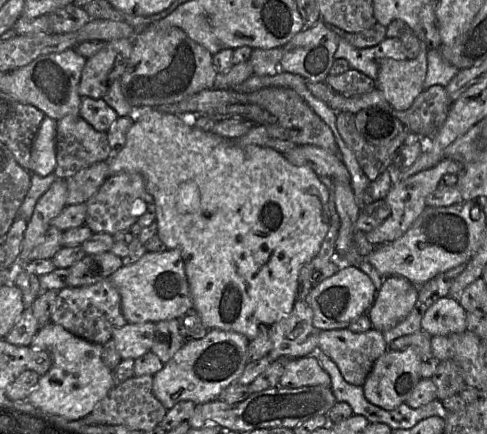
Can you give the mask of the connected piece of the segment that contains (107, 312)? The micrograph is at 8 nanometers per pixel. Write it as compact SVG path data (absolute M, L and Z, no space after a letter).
M110 279L81 286L66 287L57 292L51 321L90 342L103 345L116 328L127 323L121 310L121 297Z

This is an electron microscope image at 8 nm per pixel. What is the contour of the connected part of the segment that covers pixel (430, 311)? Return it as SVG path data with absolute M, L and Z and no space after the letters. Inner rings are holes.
M446 296L438 299L425 312L421 329L431 336L445 336L467 330L467 312L456 298Z

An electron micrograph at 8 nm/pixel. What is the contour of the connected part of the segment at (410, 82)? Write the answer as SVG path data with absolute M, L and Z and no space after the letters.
M421 43L416 59L394 60L384 58L378 61L378 75L375 89L380 91L389 105L395 110L409 108L424 90L427 74L426 44Z

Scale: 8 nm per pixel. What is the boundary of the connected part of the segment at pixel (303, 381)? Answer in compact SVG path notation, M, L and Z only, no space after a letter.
M313 355L291 358L285 365L278 386L298 388L302 386L331 386L331 378Z

